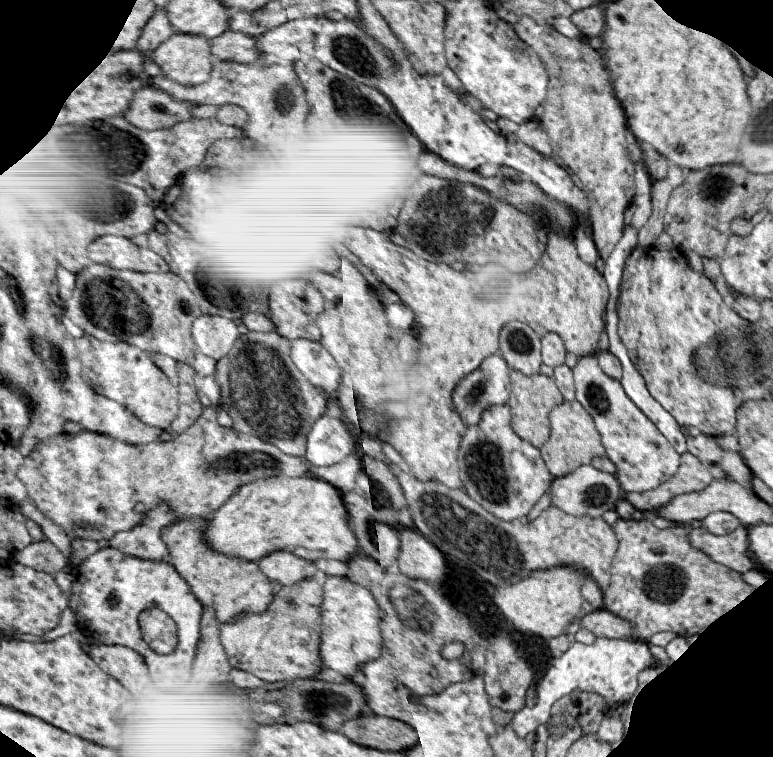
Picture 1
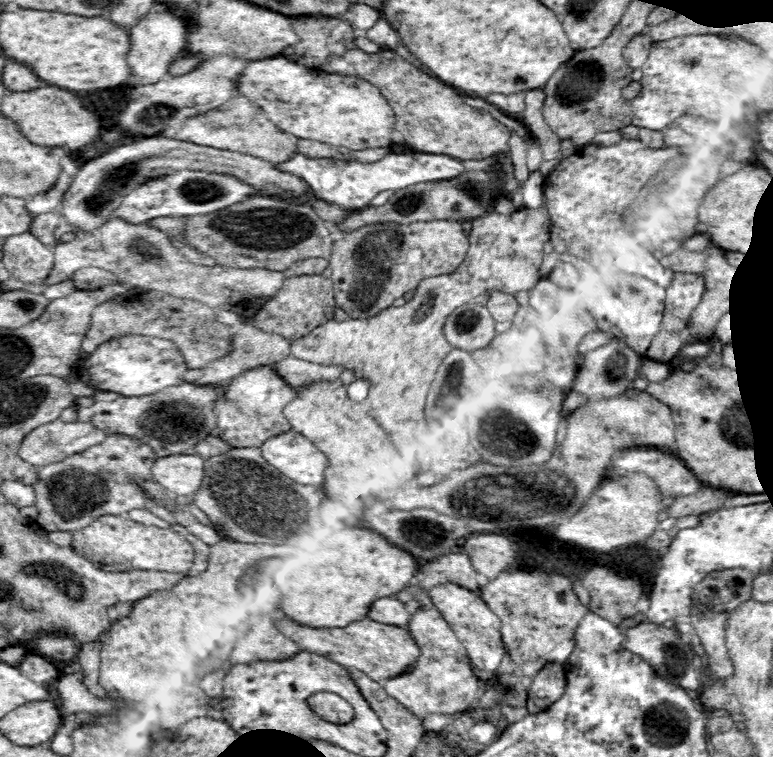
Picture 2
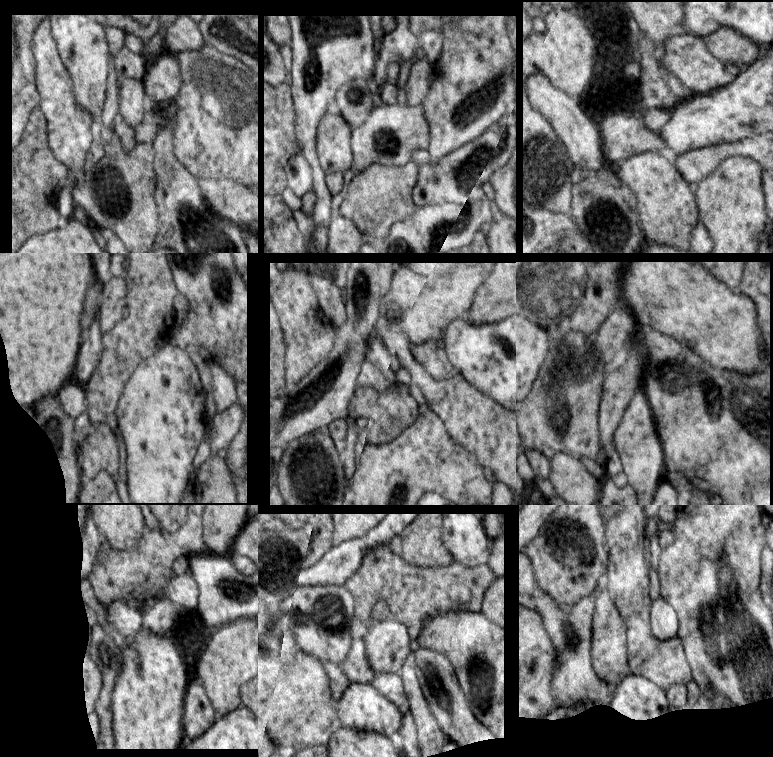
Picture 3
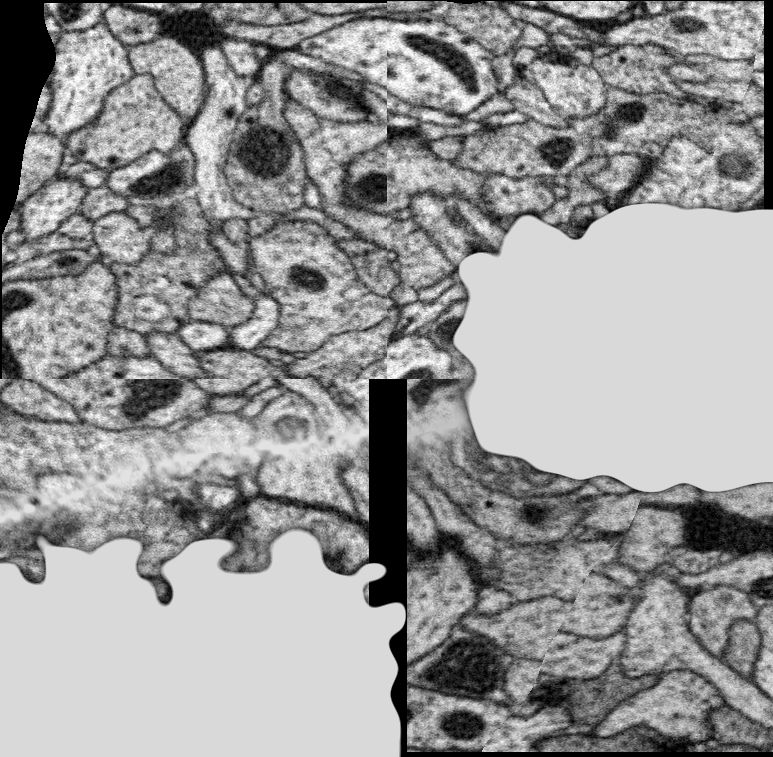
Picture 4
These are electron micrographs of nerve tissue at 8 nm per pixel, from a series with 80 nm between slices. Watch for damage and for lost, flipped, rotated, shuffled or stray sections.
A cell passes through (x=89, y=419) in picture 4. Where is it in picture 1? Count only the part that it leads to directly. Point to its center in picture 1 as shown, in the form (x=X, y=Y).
(x=120, y=253)

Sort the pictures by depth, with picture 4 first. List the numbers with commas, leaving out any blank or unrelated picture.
4, 3, 2, 1

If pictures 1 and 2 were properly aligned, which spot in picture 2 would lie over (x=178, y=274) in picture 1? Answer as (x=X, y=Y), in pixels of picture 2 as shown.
(x=117, y=432)

